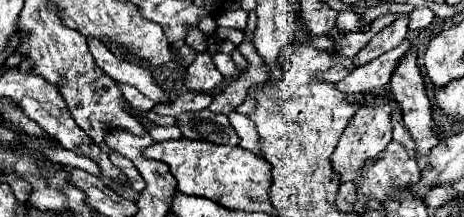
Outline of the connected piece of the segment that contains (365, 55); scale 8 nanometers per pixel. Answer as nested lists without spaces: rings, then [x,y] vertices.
[[[407,16],[393,20],[393,22],[391,22],[387,28],[383,28],[377,36],[373,36],[363,50],[359,50],[359,52],[355,54],[353,66],[355,66],[355,68],[365,66],[365,64],[369,64],[373,58],[377,58],[377,56],[393,50],[395,46],[399,46],[399,44],[405,40],[407,30],[409,30],[409,28],[407,28]]]

